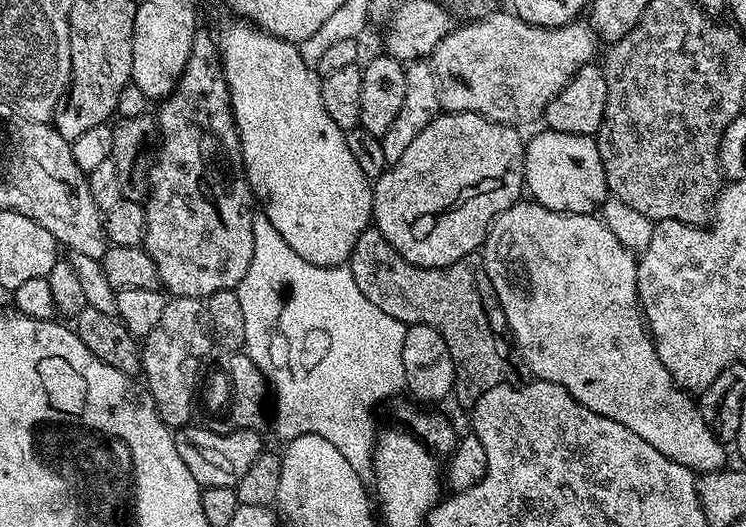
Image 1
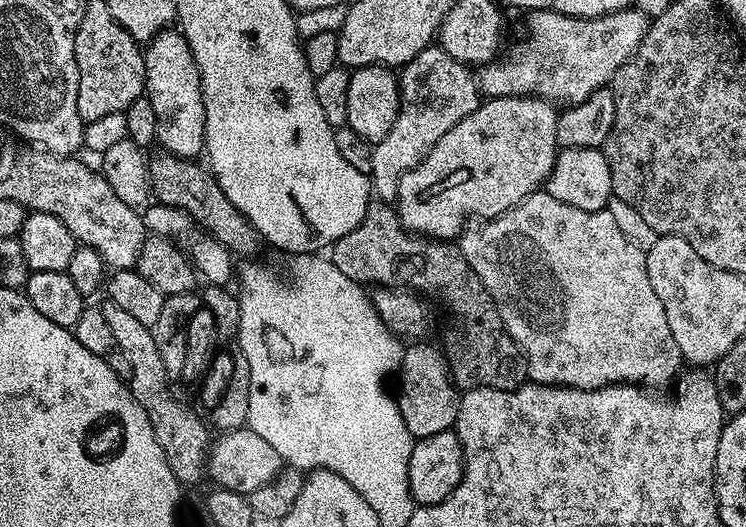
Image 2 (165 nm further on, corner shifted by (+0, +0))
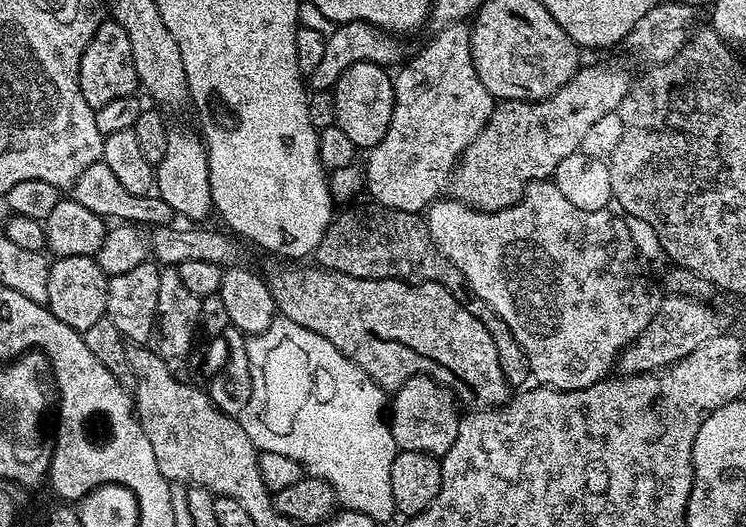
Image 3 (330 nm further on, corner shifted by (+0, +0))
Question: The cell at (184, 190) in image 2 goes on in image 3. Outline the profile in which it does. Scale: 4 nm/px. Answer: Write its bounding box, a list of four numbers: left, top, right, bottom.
[267,266,510,410]

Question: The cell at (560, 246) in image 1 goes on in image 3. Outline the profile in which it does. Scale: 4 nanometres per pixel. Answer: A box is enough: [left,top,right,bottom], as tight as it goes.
[426,179,662,392]

